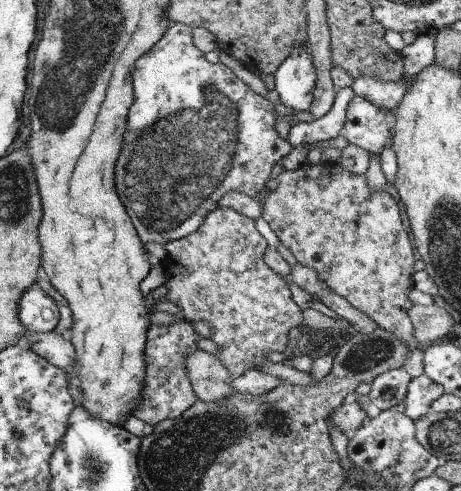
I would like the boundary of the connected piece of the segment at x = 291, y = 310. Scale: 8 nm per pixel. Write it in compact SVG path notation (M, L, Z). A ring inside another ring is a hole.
M218 206L202 220L197 232L165 244L169 253L165 262L175 262L183 268L166 268L167 294L163 298L175 304L179 316L187 321L203 320L213 328L211 340L219 346L216 357L231 372L233 377L245 374L247 370L259 368L269 352L285 352L289 344L289 332L303 322L303 310L291 299L287 279L275 273L265 263L264 254L270 247L255 227L254 220L235 212L232 208Z

